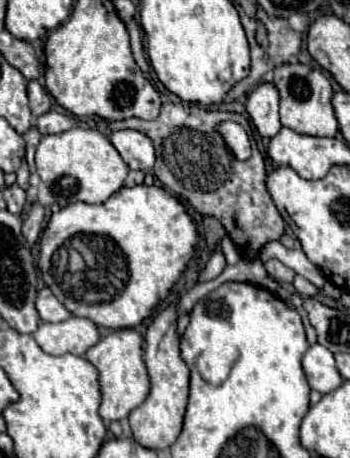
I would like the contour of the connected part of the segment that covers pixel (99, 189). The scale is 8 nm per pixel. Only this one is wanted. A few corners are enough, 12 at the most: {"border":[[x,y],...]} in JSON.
{"border":[[102,133],[44,135],[38,175],[56,203],[104,203],[128,165]]}

